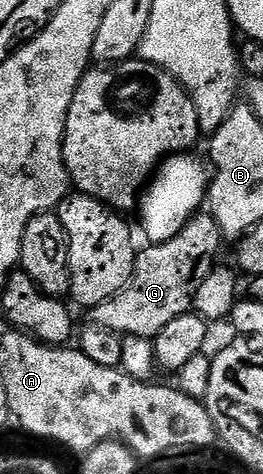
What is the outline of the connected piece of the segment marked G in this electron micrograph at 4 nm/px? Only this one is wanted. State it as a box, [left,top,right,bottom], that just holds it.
[90,214,225,340]

